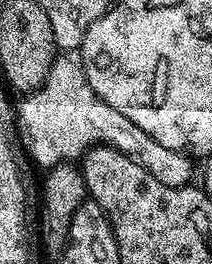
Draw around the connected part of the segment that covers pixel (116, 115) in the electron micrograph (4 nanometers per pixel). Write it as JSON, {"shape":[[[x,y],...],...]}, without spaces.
{"shape":[[[55,60],[54,66],[48,71],[42,86],[34,93],[25,94],[19,101],[22,102],[18,105],[18,133],[22,136],[22,145],[24,148],[30,149],[31,159],[36,164],[42,165],[43,170],[50,169],[53,165],[77,162],[83,153],[88,152],[95,145],[107,145],[128,155],[128,159],[140,163],[140,167],[144,167],[144,171],[148,171],[148,175],[160,179],[160,183],[164,183],[164,187],[184,187],[191,184],[193,177],[190,176],[194,173],[193,167],[190,166],[193,165],[191,158],[187,157],[185,153],[177,153],[168,147],[160,147],[160,143],[156,143],[156,139],[152,139],[152,135],[140,131],[140,127],[136,127],[136,123],[132,123],[132,119],[124,119],[124,115],[120,115],[120,111],[108,107],[108,103],[104,103],[104,99],[100,99],[96,95],[96,91],[92,91],[86,74],[83,73],[81,64],[77,60]]]}

